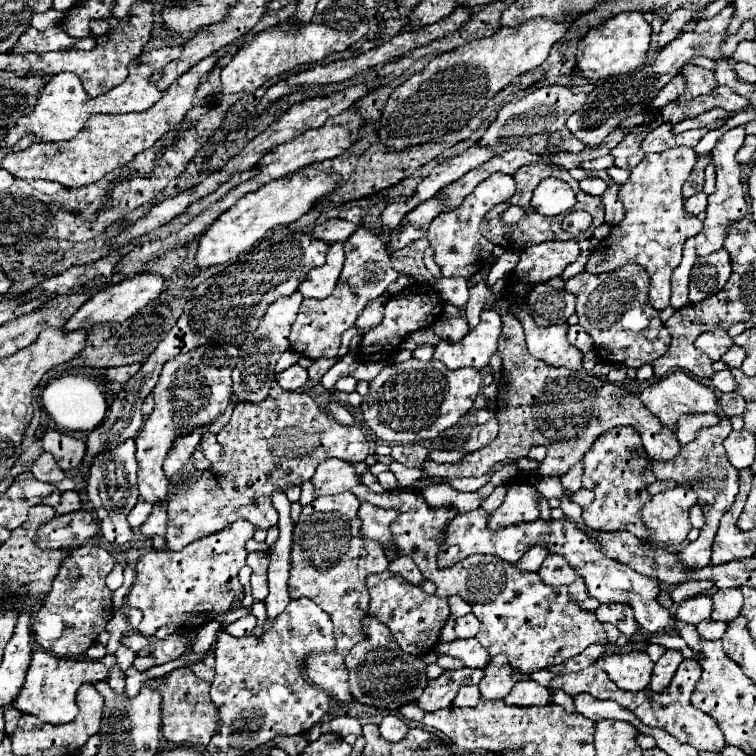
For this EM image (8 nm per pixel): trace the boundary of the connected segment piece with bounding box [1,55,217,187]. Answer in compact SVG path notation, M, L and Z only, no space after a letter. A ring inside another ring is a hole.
M211 55L197 63L191 71L183 73L167 91L165 95L147 111L141 113L125 113L125 115L93 115L83 131L75 135L71 141L59 141L59 143L33 143L31 147L9 153L3 157L1 167L9 171L17 179L45 179L45 181L57 181L65 187L85 187L95 181L99 181L105 173L123 167L129 163L137 153L153 147L167 131L171 131L185 113L193 107L193 93L199 85L199 79L211 71L211 67L217 63L217 55Z

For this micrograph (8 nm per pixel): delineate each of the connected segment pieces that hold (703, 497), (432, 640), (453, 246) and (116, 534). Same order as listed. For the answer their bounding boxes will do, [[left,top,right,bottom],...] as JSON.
[[647,415,739,571],[367,569,449,655],[427,173,515,279],[87,439,139,545]]

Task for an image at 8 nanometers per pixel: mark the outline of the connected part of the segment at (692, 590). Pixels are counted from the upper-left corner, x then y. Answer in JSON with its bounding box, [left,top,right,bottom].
[671,581,715,603]

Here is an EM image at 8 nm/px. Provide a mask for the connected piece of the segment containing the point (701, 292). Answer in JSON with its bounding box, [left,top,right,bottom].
[689,249,731,301]

